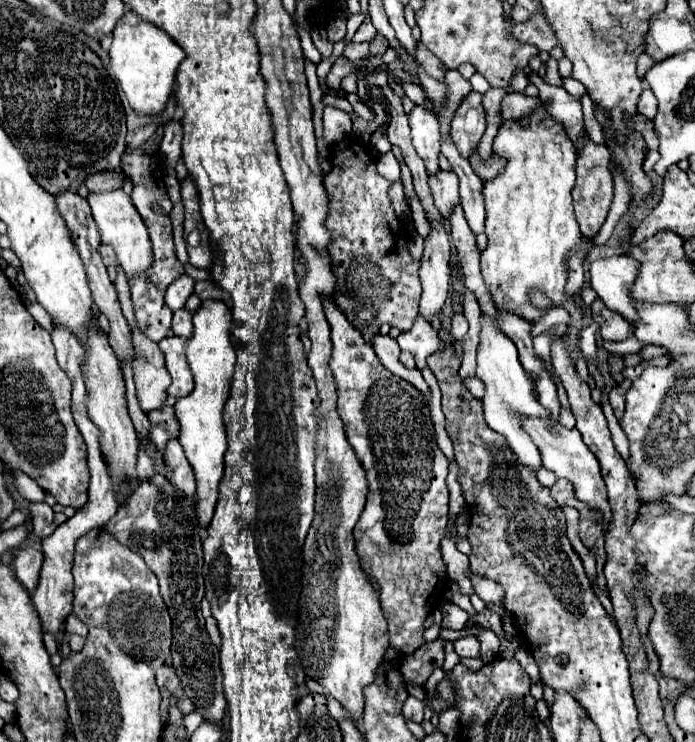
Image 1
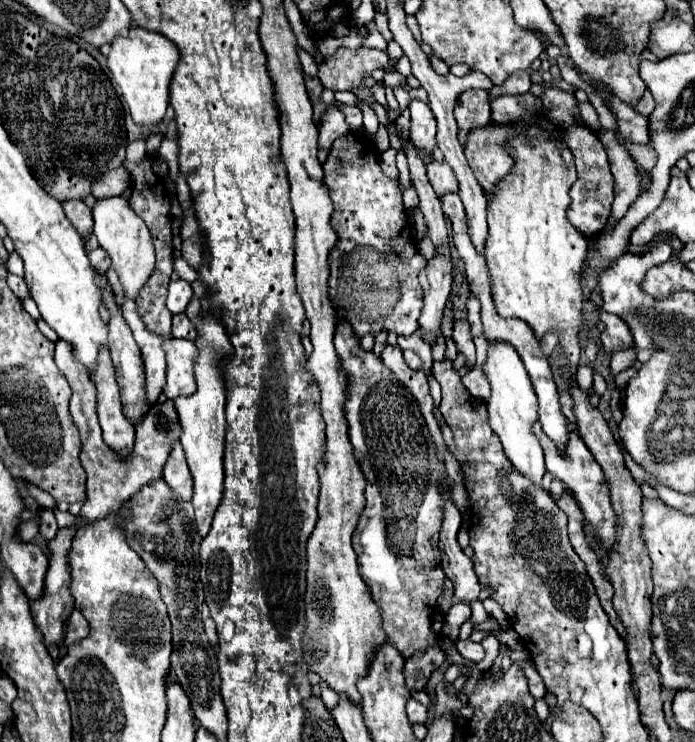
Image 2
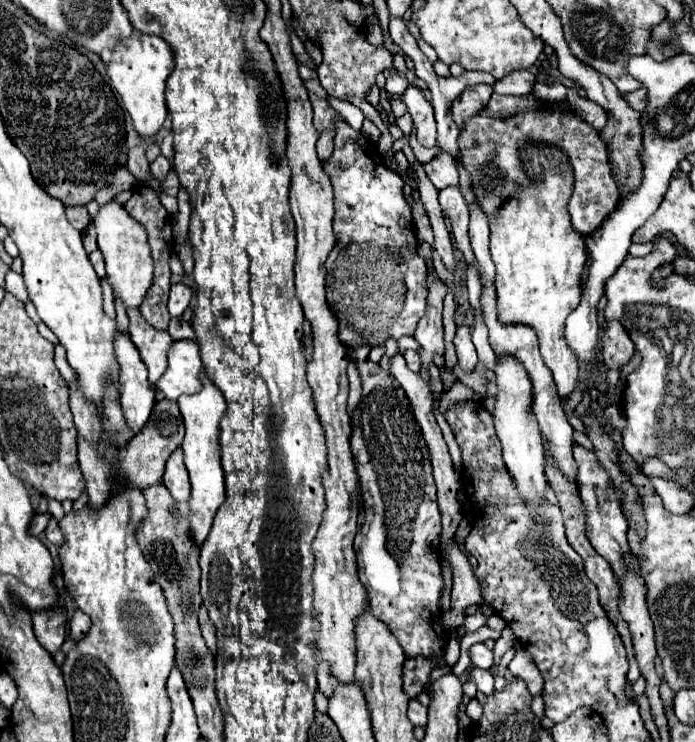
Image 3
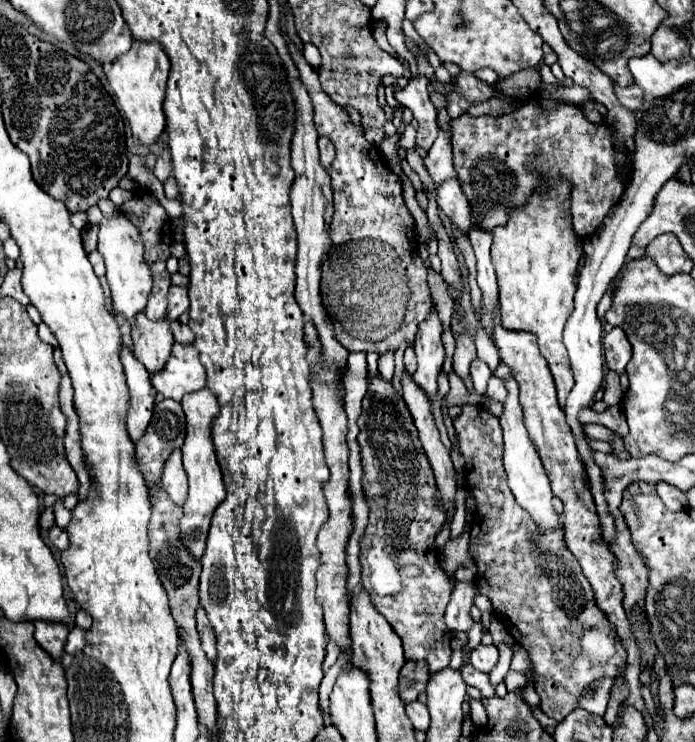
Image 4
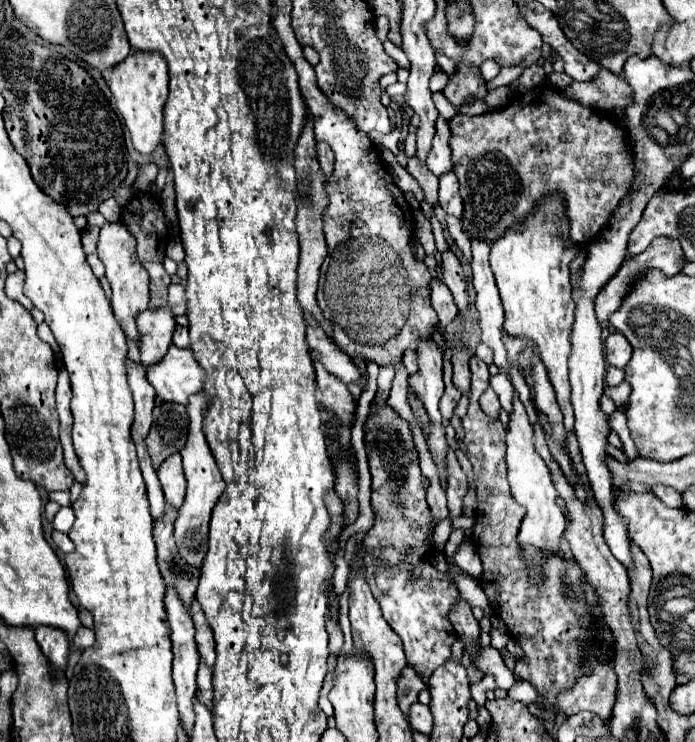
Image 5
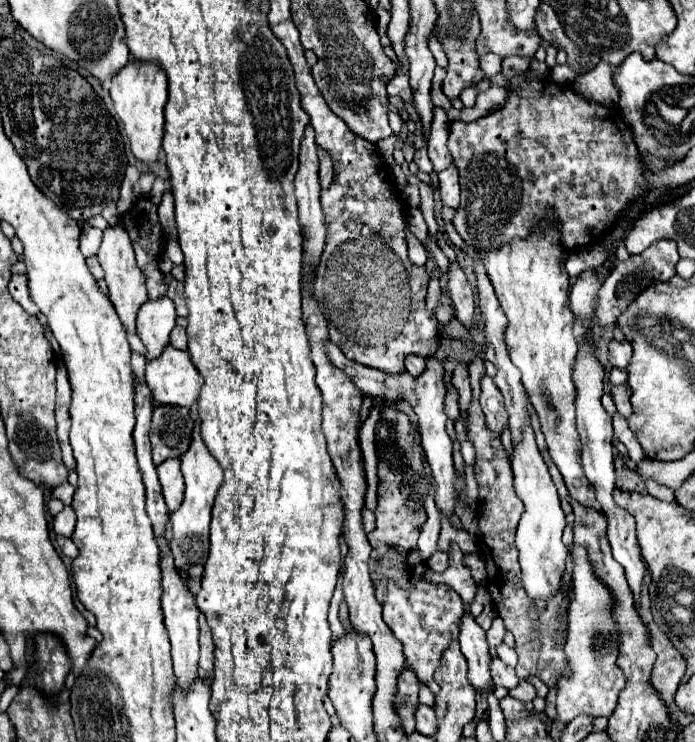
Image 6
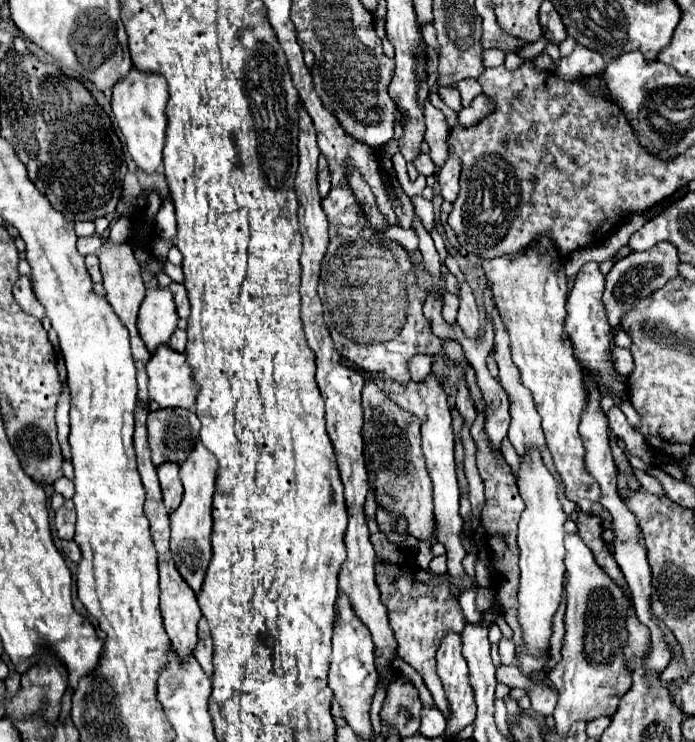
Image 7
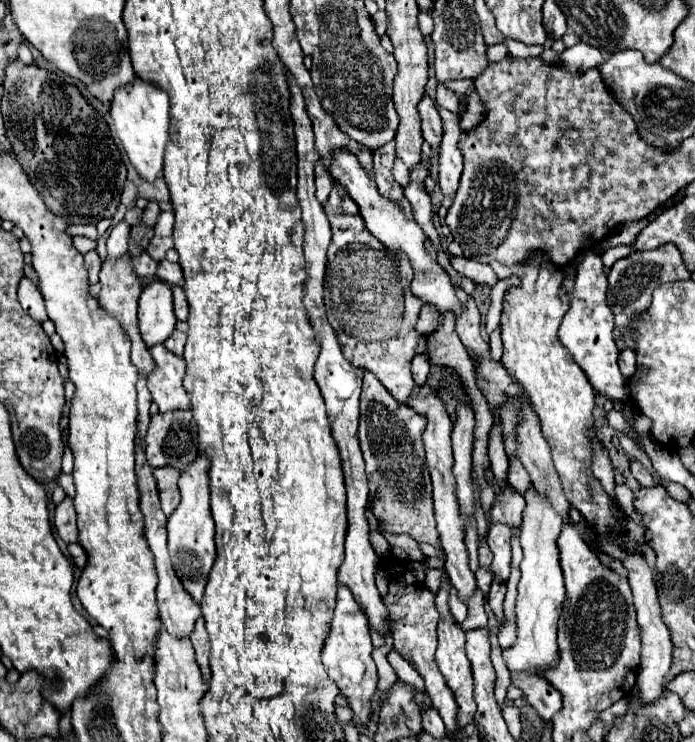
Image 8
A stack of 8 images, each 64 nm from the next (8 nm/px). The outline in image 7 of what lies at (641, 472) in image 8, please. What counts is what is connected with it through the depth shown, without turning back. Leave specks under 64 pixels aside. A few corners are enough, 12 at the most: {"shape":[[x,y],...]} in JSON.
{"shape":[[638,472],[636,478],[646,492],[664,496],[662,484],[648,472]]}

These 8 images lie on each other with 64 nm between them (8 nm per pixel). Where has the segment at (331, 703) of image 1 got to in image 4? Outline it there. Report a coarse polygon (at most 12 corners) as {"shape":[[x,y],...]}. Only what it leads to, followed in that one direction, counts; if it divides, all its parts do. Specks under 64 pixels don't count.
{"shape":[[332,640],[327,644],[323,672],[335,663],[340,653]]}

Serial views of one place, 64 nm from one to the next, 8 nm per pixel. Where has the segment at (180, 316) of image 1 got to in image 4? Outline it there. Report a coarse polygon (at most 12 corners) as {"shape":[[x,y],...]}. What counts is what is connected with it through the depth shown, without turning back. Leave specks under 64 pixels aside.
{"shape":[[178,320],[170,322],[174,340],[180,344],[194,340],[194,332],[188,324]]}

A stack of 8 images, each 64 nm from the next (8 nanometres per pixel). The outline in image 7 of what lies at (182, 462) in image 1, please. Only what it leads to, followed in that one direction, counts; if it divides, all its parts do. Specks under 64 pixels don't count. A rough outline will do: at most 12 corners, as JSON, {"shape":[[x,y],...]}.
{"shape":[[166,462],[158,468],[166,512],[182,502],[180,466]]}

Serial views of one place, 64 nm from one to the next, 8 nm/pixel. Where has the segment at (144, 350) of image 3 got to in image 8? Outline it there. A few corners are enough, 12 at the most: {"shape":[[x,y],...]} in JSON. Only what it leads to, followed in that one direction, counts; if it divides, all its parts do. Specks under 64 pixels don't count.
{"shape":[[152,282],[138,304],[148,346],[176,330],[172,290]]}

